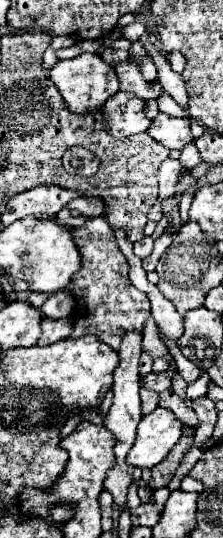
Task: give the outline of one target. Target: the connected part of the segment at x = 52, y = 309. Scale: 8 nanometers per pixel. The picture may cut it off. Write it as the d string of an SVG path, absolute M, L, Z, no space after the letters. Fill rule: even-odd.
M59 291L45 301L45 305L41 307L41 313L49 319L63 319L63 317L69 317L73 309L75 309L75 297L69 291Z

